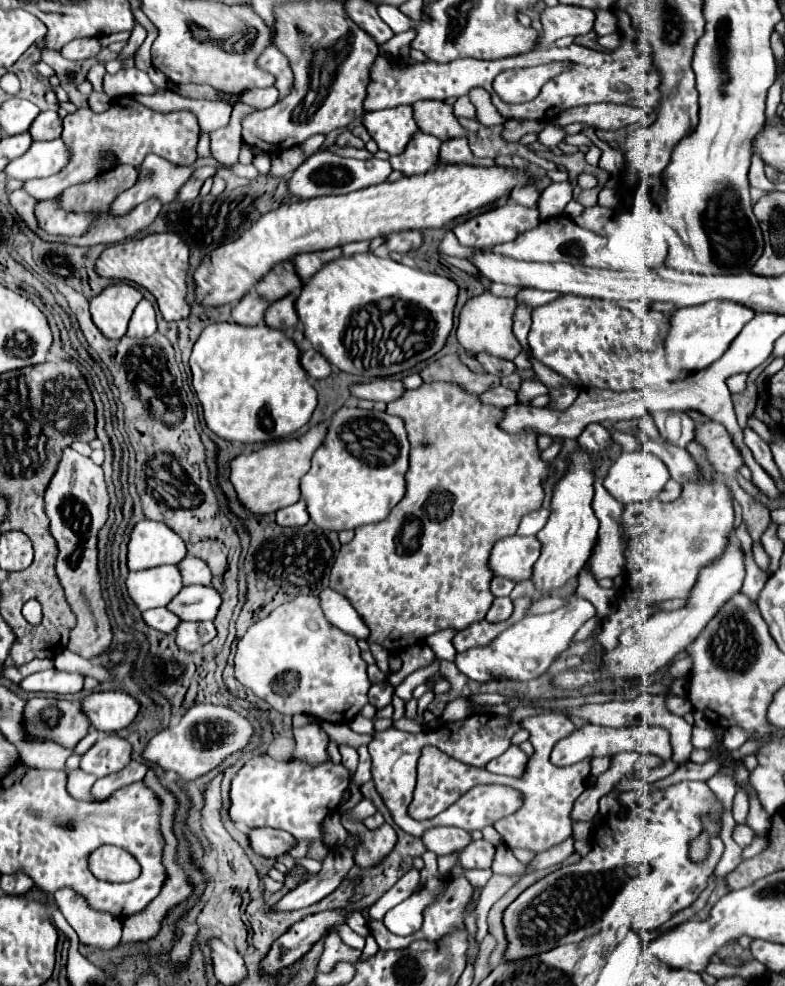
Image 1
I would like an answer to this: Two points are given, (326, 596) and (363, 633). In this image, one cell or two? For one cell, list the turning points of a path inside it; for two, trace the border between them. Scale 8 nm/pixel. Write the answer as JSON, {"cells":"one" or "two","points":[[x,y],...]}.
{"cells":"one","points":[[339,615]]}

